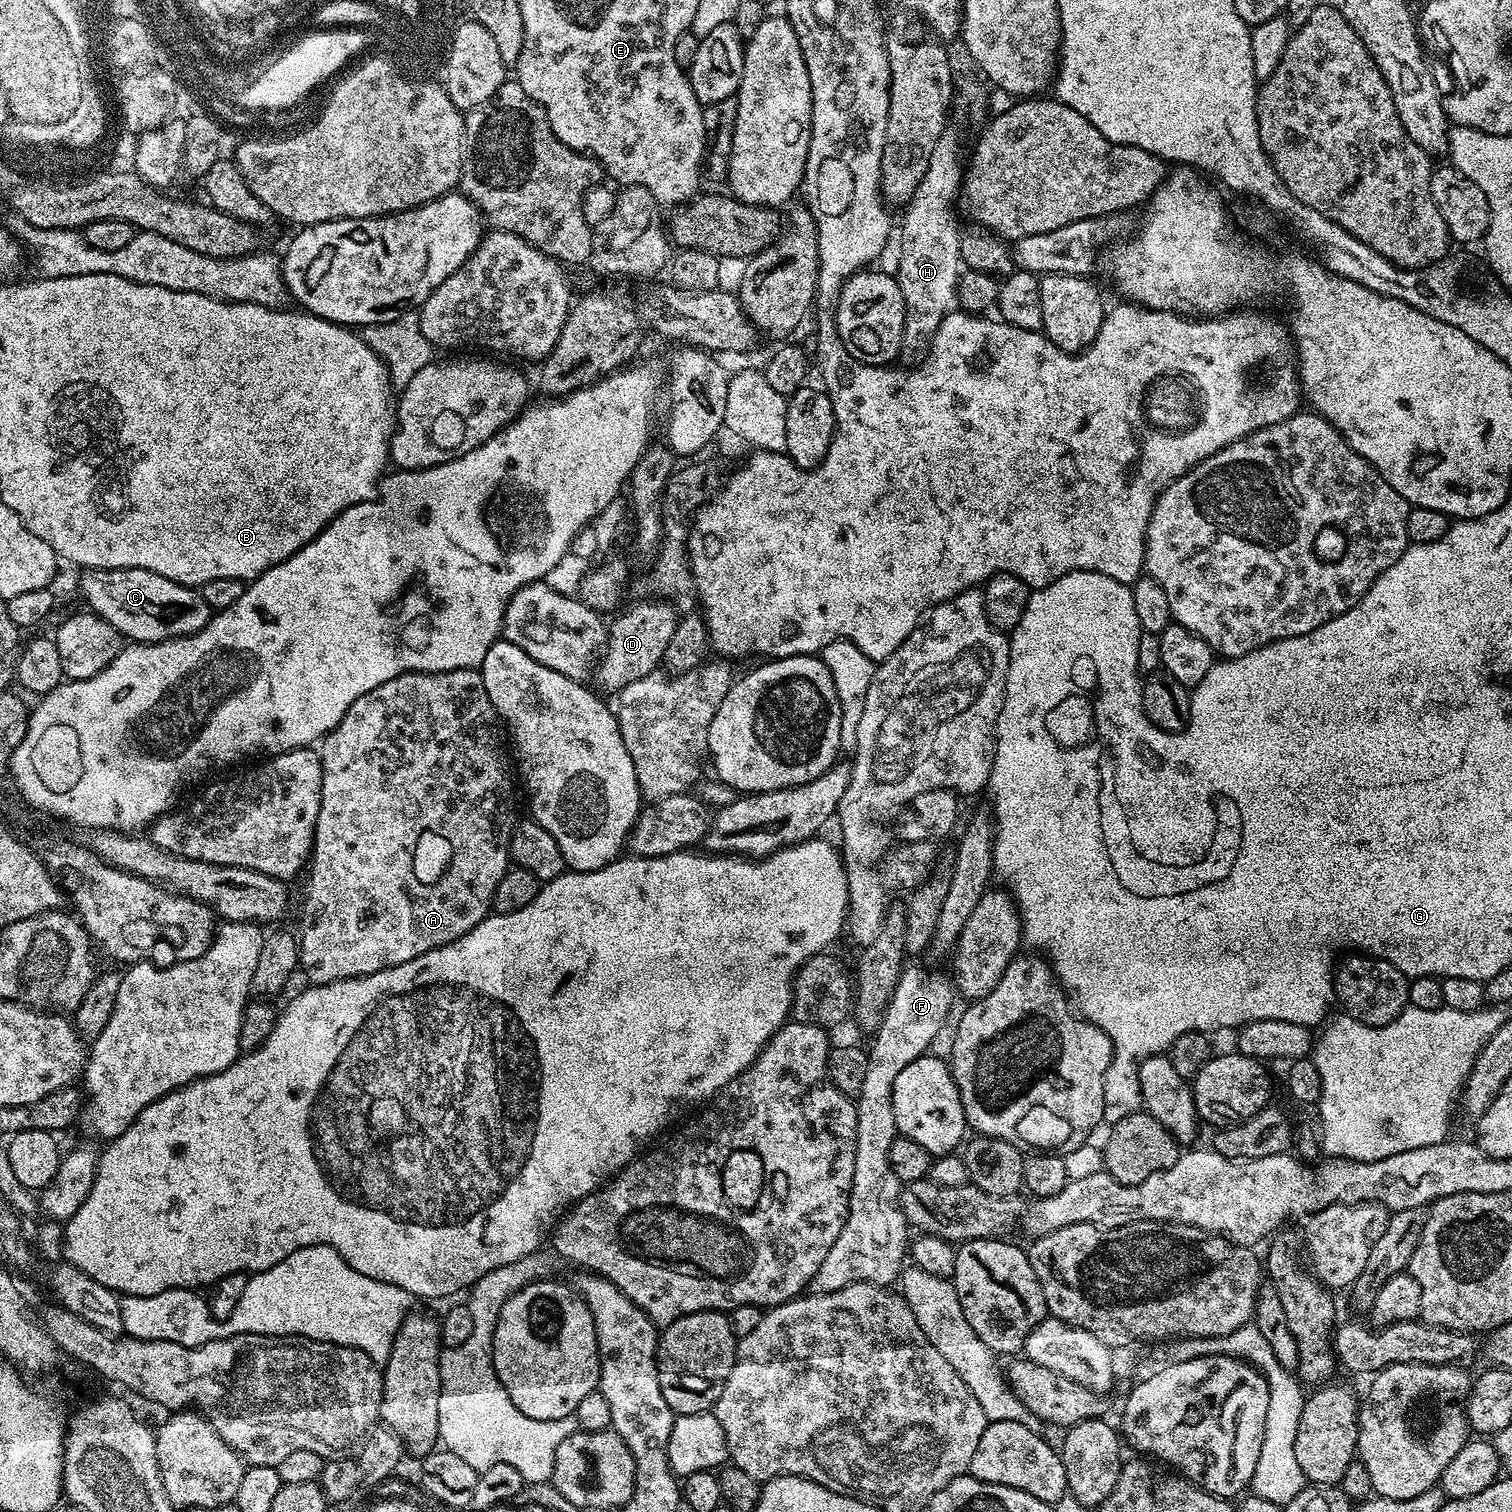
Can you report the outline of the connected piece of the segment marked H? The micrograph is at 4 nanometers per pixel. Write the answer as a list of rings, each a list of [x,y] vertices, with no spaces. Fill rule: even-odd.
[[[945,125],[945,128],[934,142],[931,150],[930,162],[927,163],[927,172],[923,175],[922,182],[916,188],[907,206],[906,214],[902,222],[902,234],[900,236],[900,258],[895,278],[902,292],[904,316],[903,316],[903,342],[901,344],[901,361],[908,366],[914,366],[923,361],[924,351],[929,347],[933,333],[944,321],[948,313],[957,307],[956,292],[957,282],[962,271],[960,259],[960,226],[954,222],[952,204],[959,197],[963,187],[964,164],[960,162],[960,132],[953,127]]]

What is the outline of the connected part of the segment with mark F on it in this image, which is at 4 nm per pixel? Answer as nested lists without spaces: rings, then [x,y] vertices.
[[[905,967],[880,1028],[871,1037],[872,1045],[867,1045],[866,1078],[862,1090],[854,1098],[858,1126],[848,1220],[834,1246],[830,1246],[830,1254],[826,1254],[822,1266],[818,1266],[818,1274],[814,1274],[810,1285],[813,1293],[842,1290],[847,1284],[892,1286],[905,1267],[906,1253],[910,1248],[910,1225],[900,1209],[902,1185],[890,1166],[890,1146],[898,1134],[892,1095],[898,1074],[931,1049],[928,1047],[932,1039],[943,1030],[948,1020],[954,988],[949,977],[945,973],[944,976],[940,972],[931,976],[924,968]]]

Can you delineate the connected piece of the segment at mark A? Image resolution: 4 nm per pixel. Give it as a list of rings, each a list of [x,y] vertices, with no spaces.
[[[475,667],[449,672],[399,672],[390,678],[390,682],[382,682],[382,686],[374,686],[374,690],[362,694],[353,702],[350,710],[346,710],[342,722],[338,722],[338,726],[324,737],[318,748],[322,766],[322,794],[316,836],[312,840],[310,867],[307,869],[304,929],[298,932],[298,968],[301,973],[304,971],[309,985],[333,984],[346,978],[369,976],[378,970],[410,962],[431,948],[453,944],[462,938],[462,934],[474,930],[474,926],[481,924],[490,915],[493,911],[492,896],[510,867],[510,838],[518,819],[516,796],[512,793],[514,768],[508,765],[507,751],[502,721],[490,702],[490,694],[486,694],[484,676]]]

